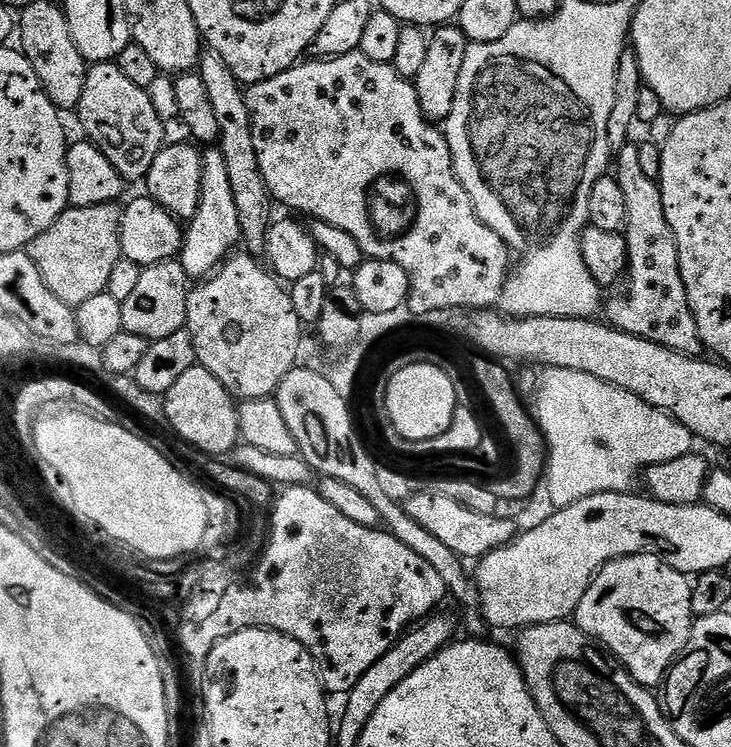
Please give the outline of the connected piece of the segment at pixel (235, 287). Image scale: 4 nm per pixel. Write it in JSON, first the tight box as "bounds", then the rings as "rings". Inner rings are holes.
{"bounds":[186,255,302,402],"rings":[[[229,255],[211,276],[199,281],[189,291],[186,330],[192,336],[199,367],[210,370],[232,397],[243,402],[271,397],[286,374],[297,367],[302,325],[298,314],[294,314],[289,289],[254,257],[236,255]]]}

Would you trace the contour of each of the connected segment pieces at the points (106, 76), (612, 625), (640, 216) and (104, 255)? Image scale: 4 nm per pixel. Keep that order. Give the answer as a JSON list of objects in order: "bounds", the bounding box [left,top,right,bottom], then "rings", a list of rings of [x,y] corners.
[{"bounds":[78,62,166,181],"rings":[[[96,62],[89,67],[78,115],[84,127],[83,135],[110,158],[110,166],[114,166],[125,181],[143,181],[150,166],[154,166],[154,158],[166,147],[162,122],[158,122],[148,89],[134,86],[115,62]]]},{"bounds":[574,556,694,690],"rings":[[[624,556],[620,560],[612,560],[605,564],[595,576],[592,577],[591,584],[588,585],[587,590],[582,594],[582,598],[578,602],[576,611],[574,613],[574,623],[576,627],[584,631],[584,635],[591,638],[593,641],[599,642],[619,663],[625,668],[634,680],[640,685],[649,690],[656,690],[663,685],[667,675],[668,669],[672,667],[674,661],[683,653],[684,646],[688,642],[688,635],[694,623],[692,614],[692,597],[690,595],[690,580],[685,573],[674,570],[669,564],[658,559],[657,556]]]},{"bounds":[607,142,701,356],"rings":[[[629,142],[618,153],[614,160],[614,175],[616,181],[622,186],[622,198],[624,199],[624,215],[628,232],[628,267],[626,269],[626,284],[628,280],[628,293],[620,296],[617,300],[607,301],[607,323],[617,328],[620,332],[634,334],[638,338],[646,338],[655,344],[666,346],[675,352],[681,352],[687,356],[695,356],[701,351],[700,335],[698,326],[694,322],[694,314],[690,310],[690,302],[686,294],[686,286],[682,282],[680,273],[680,259],[678,258],[678,246],[674,234],[664,217],[662,206],[662,194],[659,183],[651,180],[642,170],[639,162],[639,150],[635,143]]]},{"bounds":[27,204,122,306],"rings":[[[116,204],[64,209],[64,213],[27,246],[27,253],[42,274],[42,282],[62,302],[79,306],[108,291],[110,273],[122,259],[120,255],[120,213]]]}]

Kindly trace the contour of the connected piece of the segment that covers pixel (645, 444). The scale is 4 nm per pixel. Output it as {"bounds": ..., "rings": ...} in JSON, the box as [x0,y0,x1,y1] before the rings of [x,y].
{"bounds":[534,367,693,509],"rings":[[[545,367],[541,372],[534,415],[548,442],[546,488],[548,484],[553,509],[570,506],[590,494],[631,489],[632,479],[648,465],[693,451],[692,432],[642,398],[578,370]]]}

